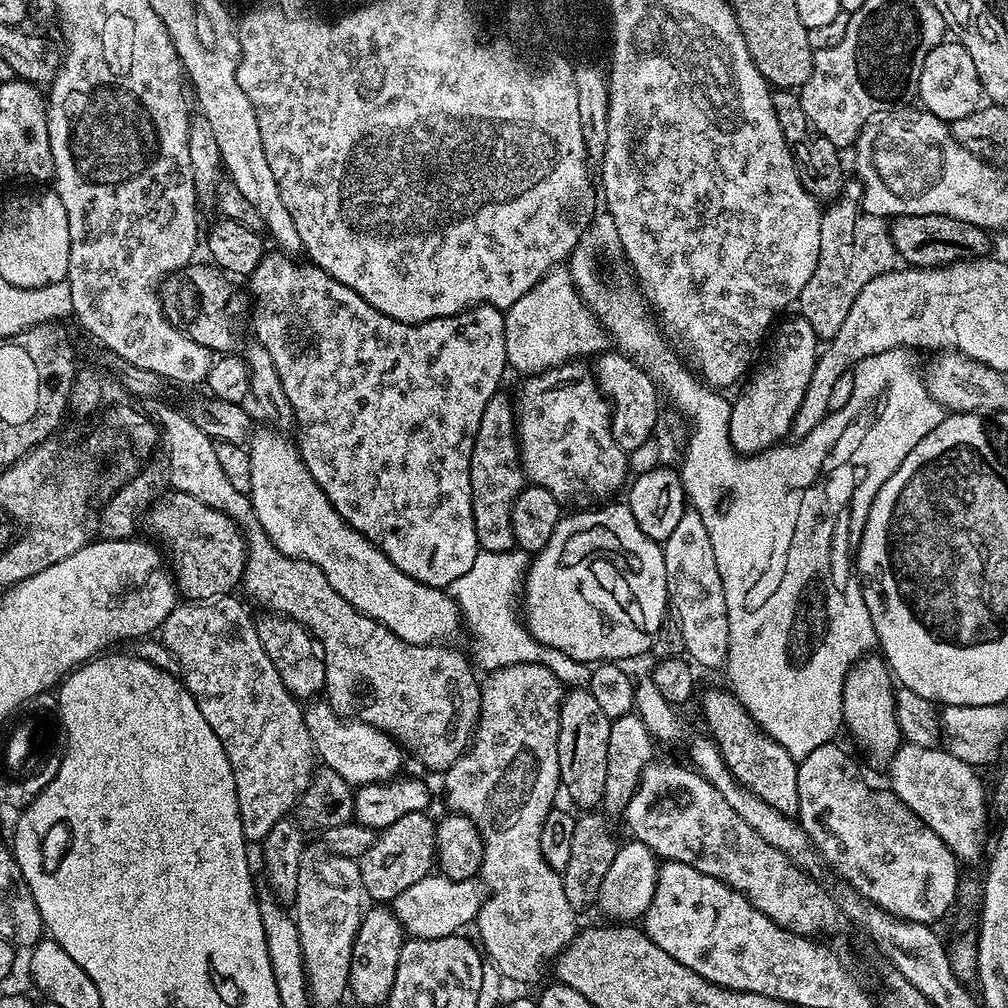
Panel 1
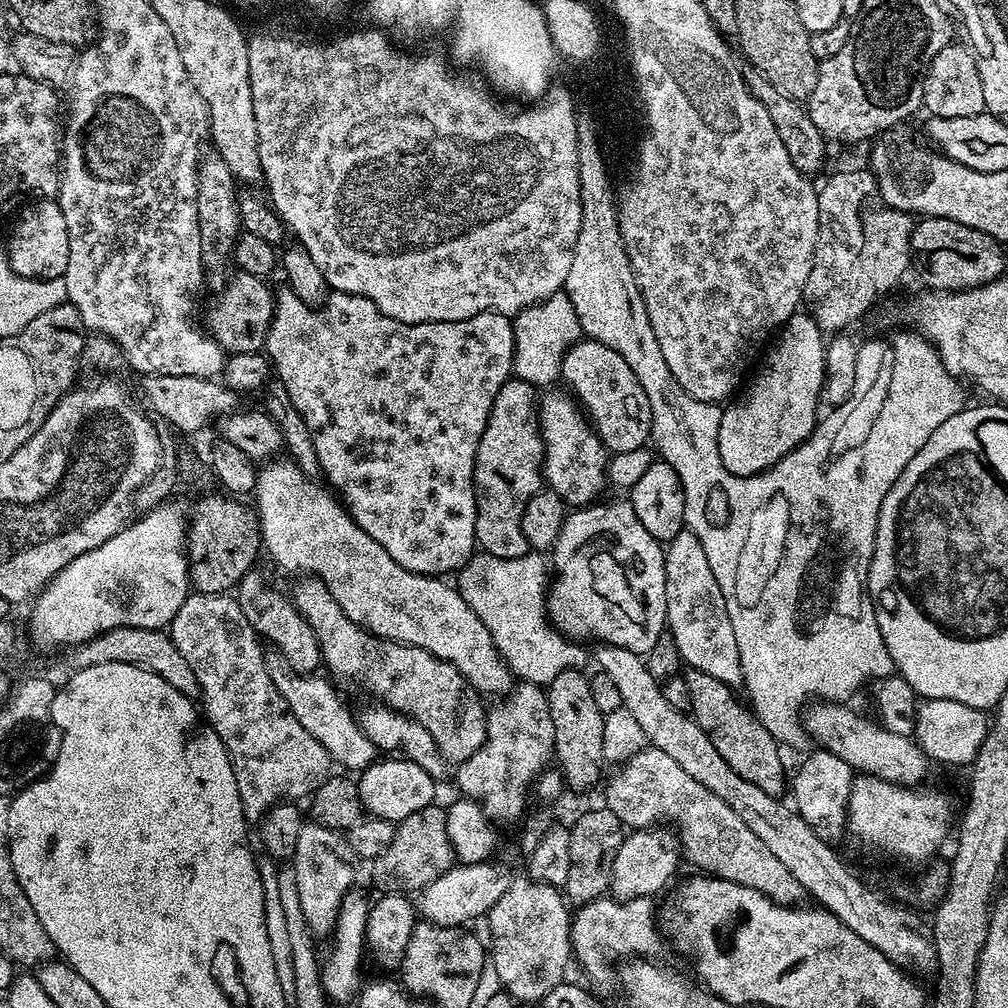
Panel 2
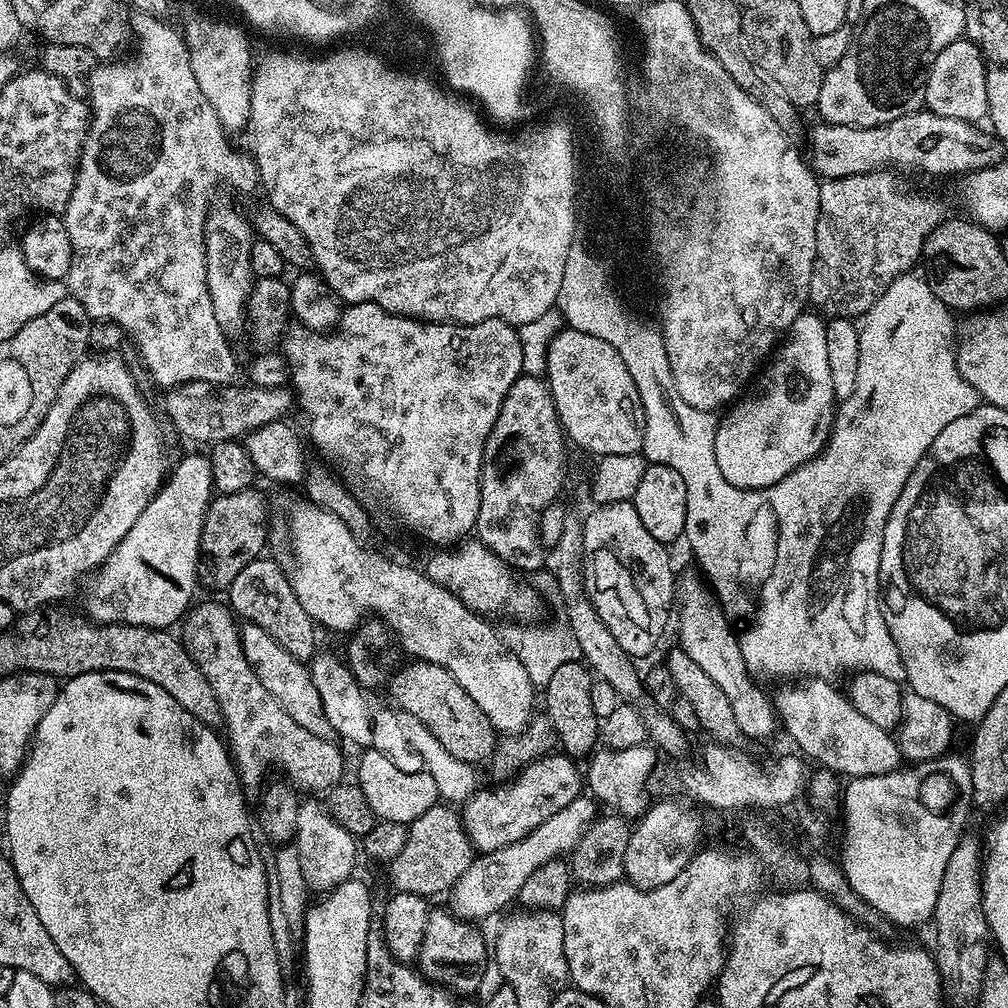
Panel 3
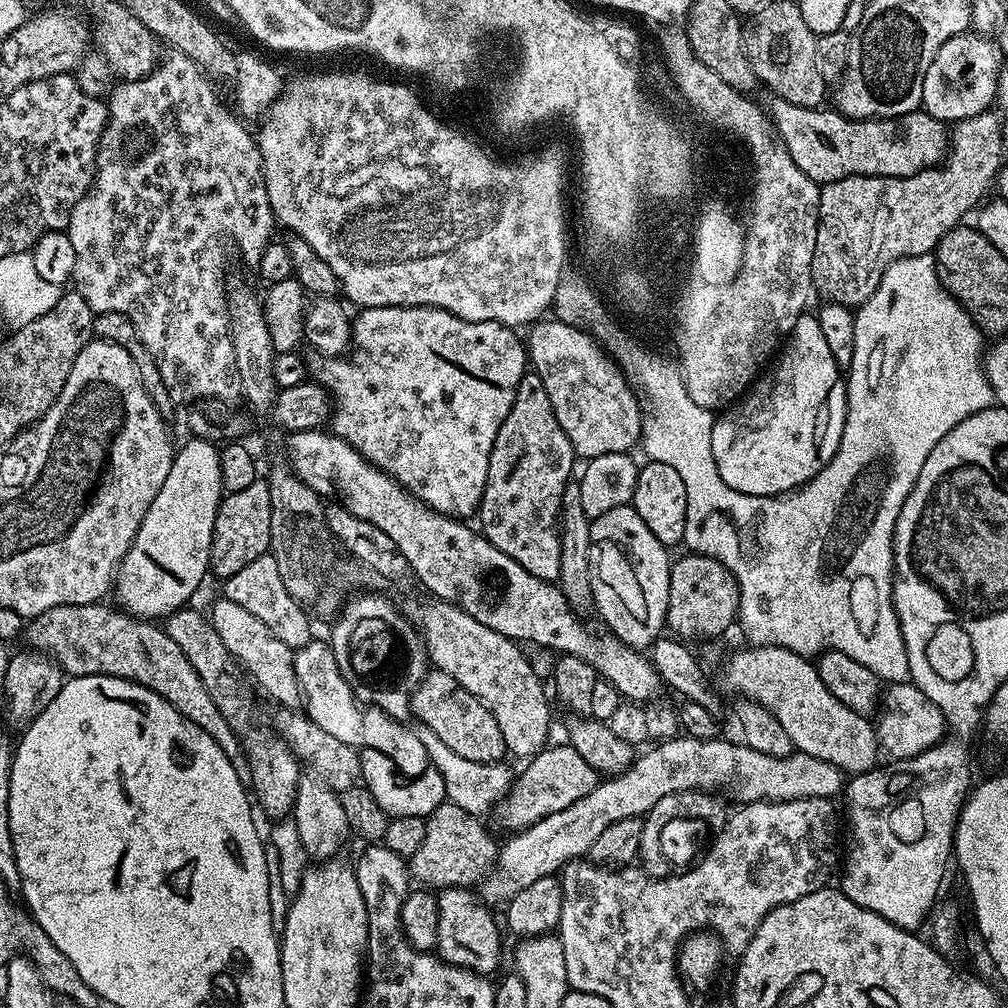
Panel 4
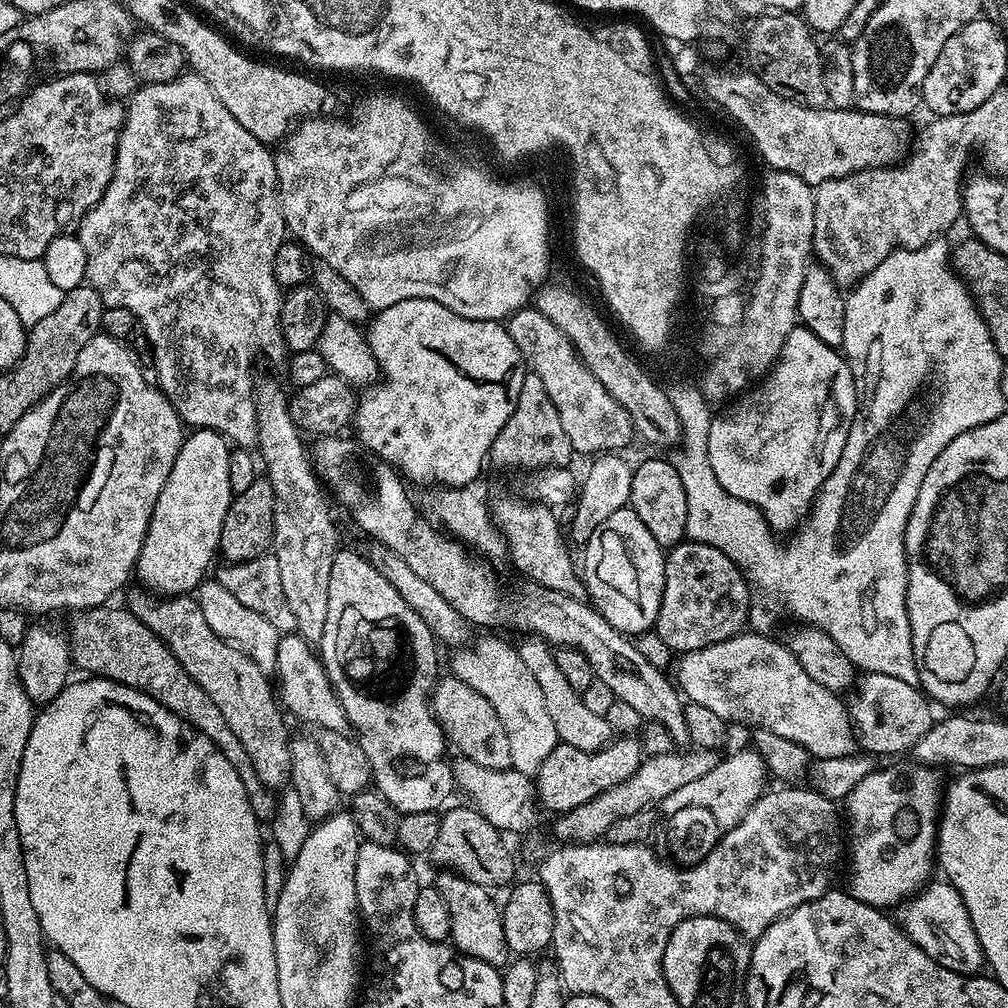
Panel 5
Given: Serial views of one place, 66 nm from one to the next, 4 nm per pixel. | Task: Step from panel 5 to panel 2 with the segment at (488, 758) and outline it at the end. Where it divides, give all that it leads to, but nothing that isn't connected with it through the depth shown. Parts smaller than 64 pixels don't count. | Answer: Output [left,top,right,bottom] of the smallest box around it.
[294,578,488,766]

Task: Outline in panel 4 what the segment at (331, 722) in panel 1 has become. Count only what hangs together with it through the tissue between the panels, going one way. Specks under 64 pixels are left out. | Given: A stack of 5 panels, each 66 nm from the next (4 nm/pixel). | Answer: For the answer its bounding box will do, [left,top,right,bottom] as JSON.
[210,598,301,710]

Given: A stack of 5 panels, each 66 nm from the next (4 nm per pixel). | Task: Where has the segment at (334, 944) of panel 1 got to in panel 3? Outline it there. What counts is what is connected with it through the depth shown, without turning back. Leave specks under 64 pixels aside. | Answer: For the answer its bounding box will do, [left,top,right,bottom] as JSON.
[294,798,358,894]

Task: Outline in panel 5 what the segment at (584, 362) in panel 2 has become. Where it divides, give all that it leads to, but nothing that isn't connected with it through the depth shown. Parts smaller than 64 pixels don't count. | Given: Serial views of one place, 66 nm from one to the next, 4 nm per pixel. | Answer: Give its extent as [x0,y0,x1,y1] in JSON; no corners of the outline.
[506,306,634,458]

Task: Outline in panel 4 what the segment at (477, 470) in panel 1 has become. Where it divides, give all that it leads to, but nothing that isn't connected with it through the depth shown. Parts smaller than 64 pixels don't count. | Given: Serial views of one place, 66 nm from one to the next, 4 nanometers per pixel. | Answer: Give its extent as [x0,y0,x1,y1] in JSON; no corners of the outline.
[478,371,577,581]

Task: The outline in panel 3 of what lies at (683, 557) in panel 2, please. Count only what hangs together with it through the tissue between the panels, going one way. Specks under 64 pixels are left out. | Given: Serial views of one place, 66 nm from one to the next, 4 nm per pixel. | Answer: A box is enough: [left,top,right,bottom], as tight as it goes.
[674,575,778,740]

